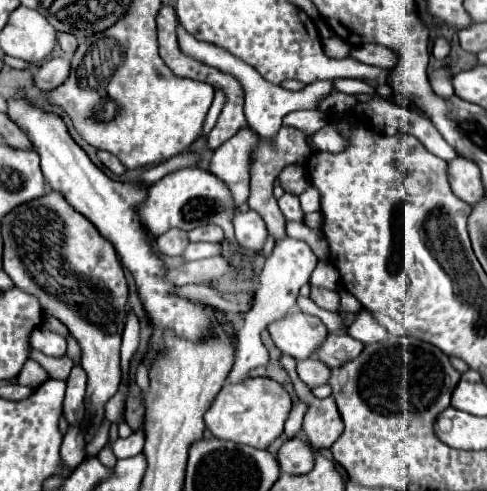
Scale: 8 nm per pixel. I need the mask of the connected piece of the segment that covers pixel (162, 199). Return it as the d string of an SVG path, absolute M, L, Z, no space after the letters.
M189 167L189 169L177 169L169 175L165 175L161 181L157 181L149 189L147 203L141 205L141 221L145 223L145 229L153 237L159 237L161 233L169 231L171 227L179 227L185 231L191 231L195 227L203 225L219 225L223 227L227 237L233 237L233 217L237 213L237 205L233 201L231 189L221 181L217 175L211 171L199 169L199 167Z

